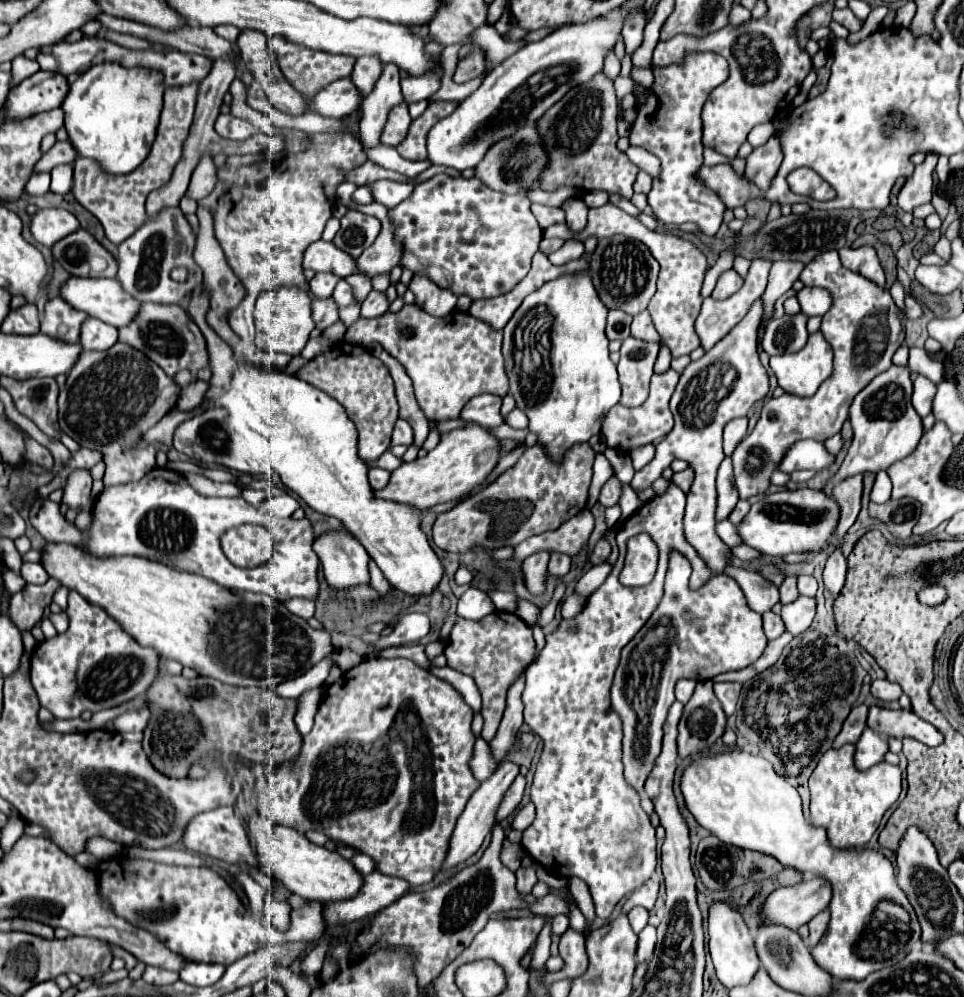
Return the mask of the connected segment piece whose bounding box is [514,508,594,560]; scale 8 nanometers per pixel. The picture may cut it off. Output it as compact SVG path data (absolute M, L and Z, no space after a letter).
M584 508L580 514L570 518L568 522L564 522L560 528L542 532L542 534L532 536L526 542L518 544L514 558L524 560L538 550L550 550L550 552L562 552L562 554L574 556L588 542L592 530L594 530L594 516L590 514L588 508Z

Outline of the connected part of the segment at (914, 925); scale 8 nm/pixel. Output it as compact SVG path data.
M742 750L700 756L684 768L680 790L684 794L686 808L692 812L696 822L716 834L722 842L770 854L778 858L778 862L784 862L784 866L796 868L804 874L820 874L832 884L832 918L824 942L818 942L814 948L810 948L810 956L834 978L864 980L868 974L900 962L912 950L912 946L918 944L920 924L906 894L898 890L890 860L878 850L834 850L826 840L826 830L814 828L804 820L798 790L778 776L766 758Z

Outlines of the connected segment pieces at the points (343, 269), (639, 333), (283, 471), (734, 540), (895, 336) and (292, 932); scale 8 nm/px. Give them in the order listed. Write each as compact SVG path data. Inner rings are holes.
M318 240L314 242L306 254L304 254L304 268L312 268L314 272L332 272L340 278L346 278L350 274L360 274L356 260L340 250L334 242Z
M644 310L638 316L634 316L634 320L632 320L632 332L630 334L634 338L638 338L638 340L644 340L644 342L660 342L658 332L654 330L654 324L650 320L648 310Z
M242 364L236 370L230 388L224 392L224 396L214 400L212 406L222 406L230 414L258 412L258 416L264 420L258 426L258 430L274 446L272 466L280 474L282 482L290 490L294 490L316 512L342 520L346 530L362 546L366 546L366 550L372 554L372 560L382 570L384 578L396 590L402 590L408 596L430 596L438 588L444 568L442 568L440 558L430 548L426 534L420 530L420 512L410 506L404 506L404 504L374 498L372 488L368 486L368 466L358 458L356 428L350 422L344 408L338 402L334 402L334 398L330 398L328 394L324 394L320 390L314 390L308 382L302 382L294 376L288 376L282 372L274 374L268 370L258 370L256 366ZM244 404L248 404L250 408L246 410Z
M726 518L726 520L720 520L720 522L716 522L716 534L722 538L722 542L726 544L726 546L738 546L738 544L742 544L742 540L738 538L738 534L736 534L736 530L734 530L734 524Z
M836 250L822 252L812 262L808 262L800 274L800 280L806 286L818 286L832 294L832 308L824 314L820 330L834 350L834 374L824 384L820 384L818 392L810 398L782 394L778 398L770 398L764 404L756 428L732 454L734 480L742 500L768 490L768 480L780 462L780 452L790 444L804 438L824 442L826 438L838 434L848 418L848 408L854 396L874 376L890 368L892 354L904 340L900 310L894 304L890 292L864 278L862 274L844 268Z
M306 902L302 908L290 910L290 928L278 932L282 942L296 942L298 938L318 940L322 934L322 912L320 902Z

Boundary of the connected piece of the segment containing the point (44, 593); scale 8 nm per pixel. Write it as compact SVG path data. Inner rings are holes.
M50 578L46 584L38 584L38 586L28 584L22 592L12 594L6 616L10 616L10 620L14 622L14 626L20 632L30 632L42 620L42 614L44 614L46 606L50 606L52 594L58 586L60 586L60 582L56 582L54 578Z

